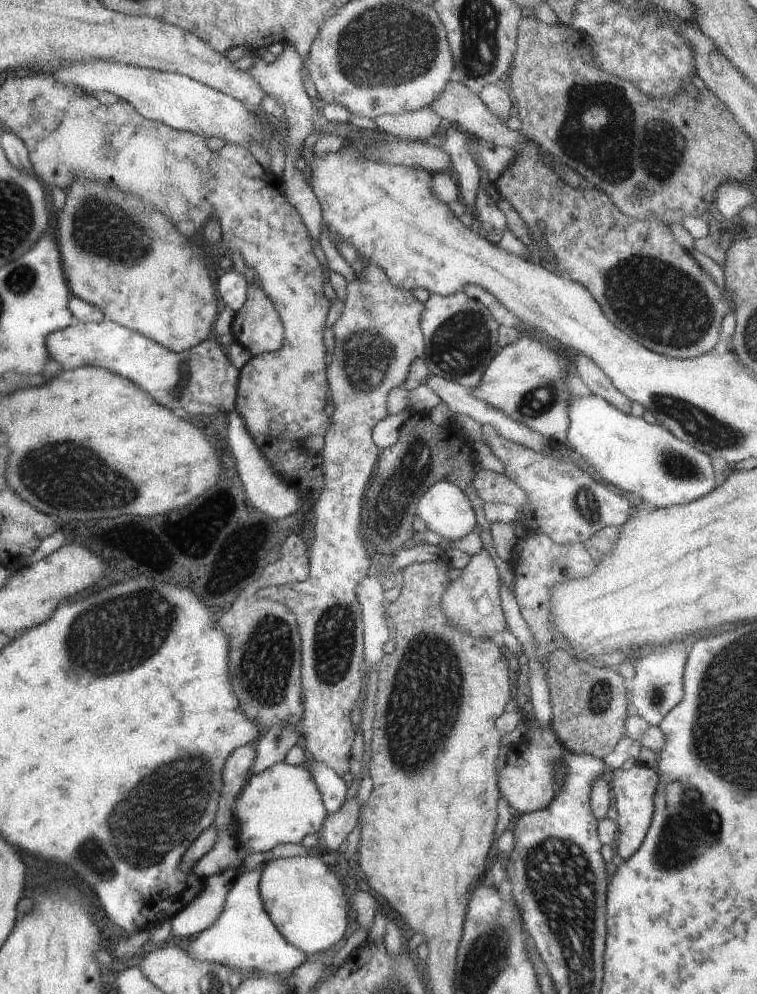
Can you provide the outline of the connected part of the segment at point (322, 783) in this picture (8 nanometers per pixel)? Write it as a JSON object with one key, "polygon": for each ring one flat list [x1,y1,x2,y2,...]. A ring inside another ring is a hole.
{"polygon":[[314,761,308,767,312,778,318,787,325,809,328,813,335,813,342,808,345,801,349,799,353,791,332,769,325,764]]}

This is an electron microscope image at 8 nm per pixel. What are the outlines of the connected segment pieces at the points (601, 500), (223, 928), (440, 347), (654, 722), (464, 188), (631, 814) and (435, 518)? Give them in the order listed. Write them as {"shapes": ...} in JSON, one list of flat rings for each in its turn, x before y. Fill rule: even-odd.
{"shapes":[[[492,425,481,426,481,431,483,442,503,464,502,473,526,493,527,503,514,520,528,533,545,534,559,545,585,544,603,528,624,525,638,507,634,499,602,481,597,482,585,467,567,461,566,457,551,457,550,453,539,453,504,438]],[[262,867,259,868,249,873,241,870,228,894,225,910,214,926,188,940,174,943,184,954,195,959,196,963,218,964,242,974,242,977,251,973,283,976,292,973,308,960,278,933,264,911,259,896]],[[464,291,447,297,430,295,424,303,419,325,425,342,421,358,431,374,465,386,468,390,478,386,486,367,502,349,498,345,499,324,484,305,468,298]],[[678,642,650,648,648,652,641,652,634,663,634,678,626,680,625,686,630,693,631,706,635,714,640,715,652,727,658,727,665,716,684,696,683,672,687,655,680,648]],[[456,125,446,130,445,134,446,140,439,145,451,158,450,172,456,180,460,200,465,206,475,204,481,184,481,172,467,145,467,140,472,136]],[[638,762,630,770,610,769,607,776,609,782,612,783,612,792,614,792,616,799,615,805,618,814,616,821,619,830,616,833,614,849,622,859,627,860,640,849,653,822,654,795,657,792,659,774,648,765]],[[450,481,433,484,416,503,417,516,424,520,427,529,447,541,459,541,469,535,477,524,471,502,466,495]]]}

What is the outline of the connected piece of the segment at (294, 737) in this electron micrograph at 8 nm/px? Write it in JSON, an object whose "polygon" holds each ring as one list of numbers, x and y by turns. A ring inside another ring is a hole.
{"polygon":[[287,723,272,727,255,747,256,758,252,774,261,773,275,764,282,763,288,750,300,742,302,740,297,727]]}

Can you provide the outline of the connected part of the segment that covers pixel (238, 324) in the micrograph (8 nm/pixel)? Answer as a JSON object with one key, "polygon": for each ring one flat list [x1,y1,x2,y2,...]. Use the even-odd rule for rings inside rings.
{"polygon":[[250,279,245,305,235,312,231,334,252,356,280,350,284,327,269,296]]}

